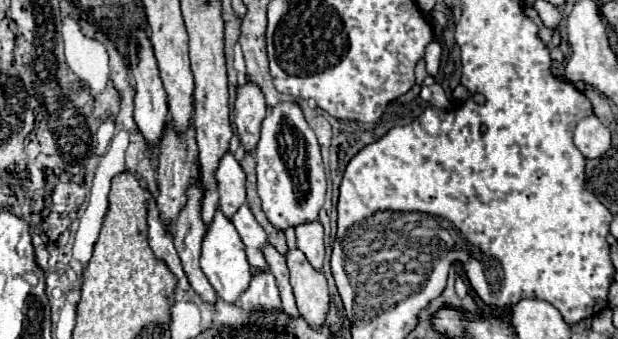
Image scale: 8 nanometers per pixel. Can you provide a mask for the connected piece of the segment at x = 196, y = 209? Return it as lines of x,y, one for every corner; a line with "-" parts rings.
200,186
188,190
188,204
180,212
174,224
174,246
182,260
182,268
188,276
192,290
206,304
216,304
216,292
200,270
200,254
202,254
202,236
206,234
206,226
200,220

